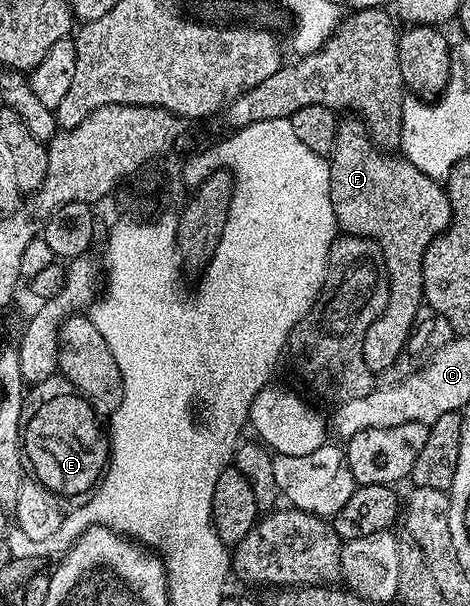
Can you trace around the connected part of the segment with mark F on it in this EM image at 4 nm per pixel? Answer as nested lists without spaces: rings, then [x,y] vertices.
[[[348,116],[336,127],[336,143],[330,155],[328,167],[330,168],[330,204],[334,208],[334,216],[336,217],[336,225],[343,233],[357,234],[363,238],[373,238],[375,242],[380,244],[384,259],[386,260],[386,268],[388,269],[388,283],[390,284],[390,296],[386,308],[382,312],[382,316],[378,316],[378,320],[374,320],[374,324],[370,324],[370,328],[366,328],[366,336],[362,344],[362,352],[366,356],[366,364],[372,369],[373,375],[383,375],[387,370],[393,366],[398,360],[400,354],[405,353],[408,345],[408,337],[411,336],[412,331],[422,314],[422,307],[425,305],[424,300],[424,276],[422,274],[422,266],[424,264],[424,253],[426,248],[436,239],[441,232],[448,229],[448,225],[452,223],[452,205],[448,199],[447,189],[437,179],[430,177],[426,172],[419,170],[413,162],[408,161],[403,156],[391,158],[391,153],[385,152],[383,149],[377,147],[376,143],[372,141],[369,133],[364,128],[363,122],[355,116]]]

